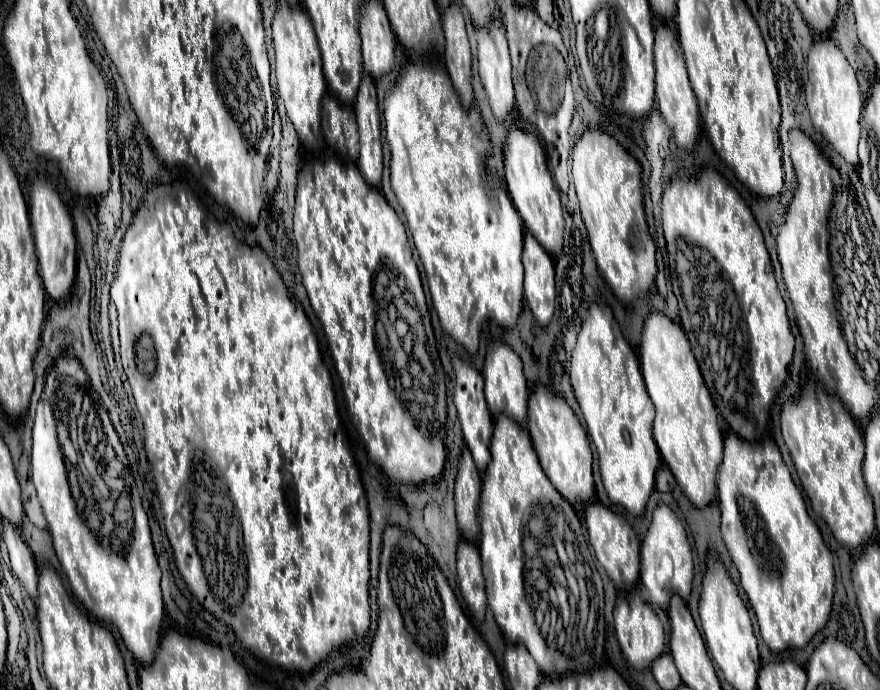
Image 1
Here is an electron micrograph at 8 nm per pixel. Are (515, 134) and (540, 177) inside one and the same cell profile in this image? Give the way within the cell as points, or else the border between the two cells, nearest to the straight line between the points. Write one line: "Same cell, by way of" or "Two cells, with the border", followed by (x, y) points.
Same cell, by way of (539, 177)

